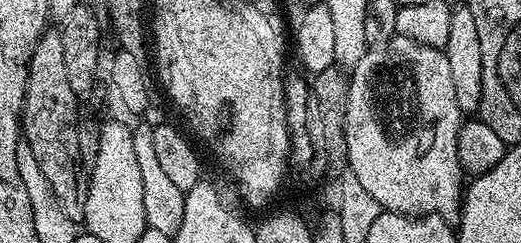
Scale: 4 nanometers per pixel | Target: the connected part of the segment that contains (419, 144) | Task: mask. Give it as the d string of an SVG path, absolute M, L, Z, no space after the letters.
M398 35L390 37L384 45L370 46L363 54L362 59L350 70L347 87L347 116L343 119L345 143L347 144L347 165L353 174L357 175L361 186L365 187L370 195L373 195L383 211L408 215L436 213L446 221L458 222L459 210L463 207L465 174L457 157L457 131L463 126L464 120L465 114L457 107L457 98L453 91L453 78L449 72L449 59L446 52L433 47L425 47L425 43L417 43L408 37Z

